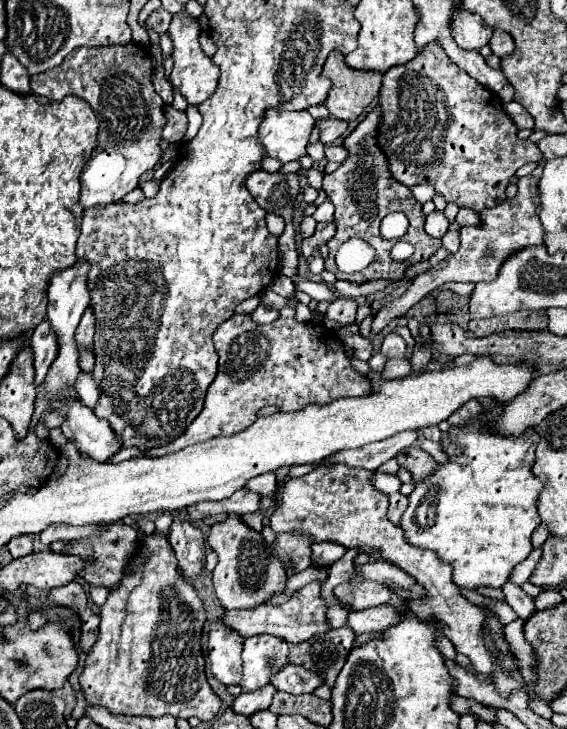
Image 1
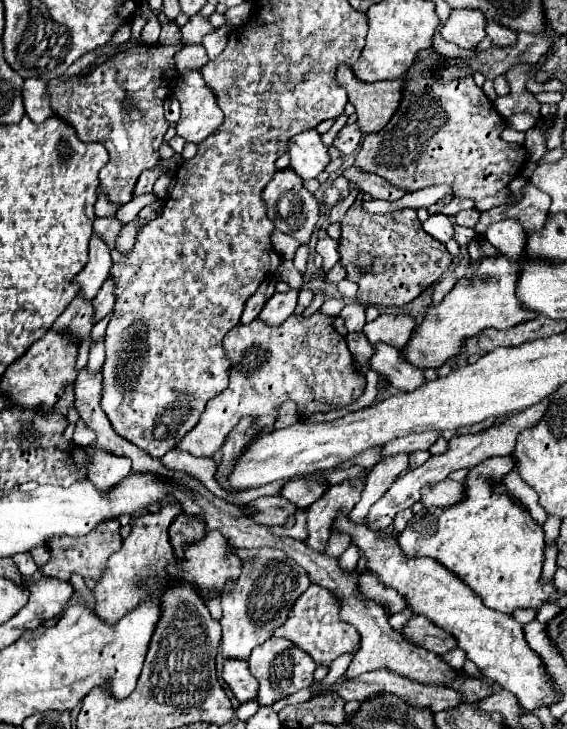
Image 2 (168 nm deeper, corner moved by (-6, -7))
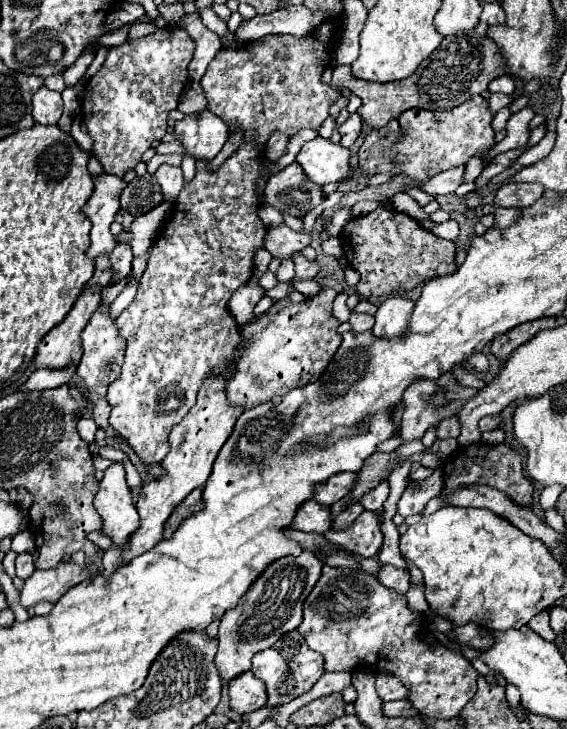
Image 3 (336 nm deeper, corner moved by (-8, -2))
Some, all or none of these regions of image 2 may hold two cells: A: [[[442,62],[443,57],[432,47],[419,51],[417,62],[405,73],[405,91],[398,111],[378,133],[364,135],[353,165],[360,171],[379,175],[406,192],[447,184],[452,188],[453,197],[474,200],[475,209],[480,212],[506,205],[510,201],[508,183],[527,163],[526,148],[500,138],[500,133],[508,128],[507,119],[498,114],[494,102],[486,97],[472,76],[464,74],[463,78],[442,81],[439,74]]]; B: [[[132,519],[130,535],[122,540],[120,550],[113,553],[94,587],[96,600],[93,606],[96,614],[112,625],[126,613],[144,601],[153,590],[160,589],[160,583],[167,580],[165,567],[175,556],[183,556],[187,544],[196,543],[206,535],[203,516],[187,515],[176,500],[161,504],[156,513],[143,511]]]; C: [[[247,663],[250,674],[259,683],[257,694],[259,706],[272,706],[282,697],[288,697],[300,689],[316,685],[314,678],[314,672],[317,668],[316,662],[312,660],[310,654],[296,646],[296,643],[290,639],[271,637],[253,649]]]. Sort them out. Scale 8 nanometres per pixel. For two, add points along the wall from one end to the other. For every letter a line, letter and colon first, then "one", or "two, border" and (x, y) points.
A: one
B: two, border (183, 512), (168, 527), (169, 544), (175, 555)
C: one

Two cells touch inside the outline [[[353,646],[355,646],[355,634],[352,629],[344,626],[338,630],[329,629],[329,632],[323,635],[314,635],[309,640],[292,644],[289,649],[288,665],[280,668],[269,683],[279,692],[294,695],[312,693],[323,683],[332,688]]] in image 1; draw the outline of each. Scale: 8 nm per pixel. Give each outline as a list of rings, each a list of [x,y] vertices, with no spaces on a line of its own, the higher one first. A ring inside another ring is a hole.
[[[329,629],[323,635],[314,635],[309,640],[290,645],[290,664],[301,666],[323,677],[323,683],[334,687],[350,649],[355,646],[352,629]]]
[[[288,663],[271,677],[269,683],[279,692],[299,695],[312,693],[323,684],[323,677],[319,673]]]

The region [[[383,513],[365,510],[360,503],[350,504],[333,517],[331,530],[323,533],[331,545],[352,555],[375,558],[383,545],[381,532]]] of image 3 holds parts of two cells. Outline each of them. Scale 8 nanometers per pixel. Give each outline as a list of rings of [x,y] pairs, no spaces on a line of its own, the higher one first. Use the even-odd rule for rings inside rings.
[[[360,503],[350,504],[350,506],[346,507],[340,514],[333,517],[331,530],[340,532],[348,529],[364,510],[365,508],[363,508]]]
[[[364,510],[362,511],[362,514],[356,518],[354,523],[352,523],[352,526],[348,527],[348,529],[340,532],[327,530],[323,533],[323,536],[331,545],[346,550],[356,556],[356,558],[375,558],[383,545],[383,535],[381,532],[382,516],[383,513],[381,511],[375,512]]]

